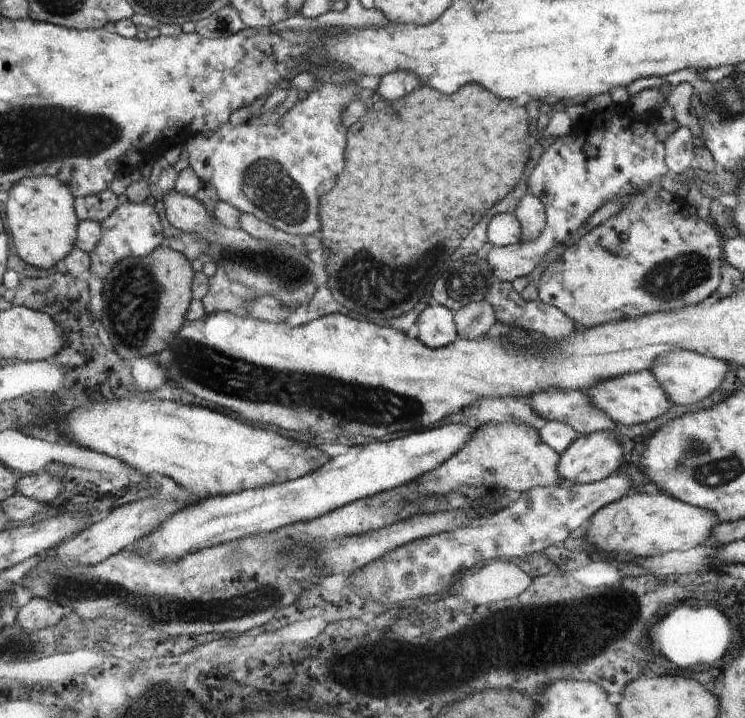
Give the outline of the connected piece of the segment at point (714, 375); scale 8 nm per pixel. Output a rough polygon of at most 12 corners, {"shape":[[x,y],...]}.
{"shape":[[676,349],[650,369],[671,402],[702,402],[724,382],[726,364]]}

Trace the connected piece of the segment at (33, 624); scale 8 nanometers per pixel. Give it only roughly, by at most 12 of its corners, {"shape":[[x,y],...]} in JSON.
{"shape":[[34,597],[17,610],[27,633],[70,617],[71,608]]}

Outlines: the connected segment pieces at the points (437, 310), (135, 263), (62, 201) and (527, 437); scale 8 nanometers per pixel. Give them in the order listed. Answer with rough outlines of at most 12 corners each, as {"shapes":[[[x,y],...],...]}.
{"shapes":[[[433,303],[417,318],[426,347],[440,349],[459,338],[454,312]],[[158,246],[102,280],[120,358],[170,347],[192,302],[188,257]],[[12,186],[4,214],[18,256],[52,269],[76,248],[70,188]],[[536,426],[475,429],[418,477],[420,497],[564,483]]]}

